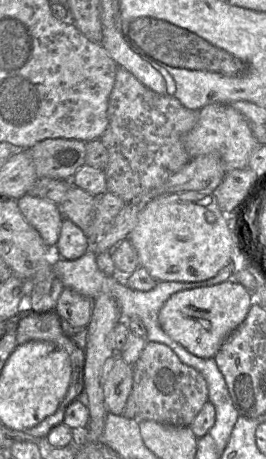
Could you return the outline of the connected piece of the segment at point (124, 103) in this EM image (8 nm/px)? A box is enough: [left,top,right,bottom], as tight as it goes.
[99,66,199,204]

